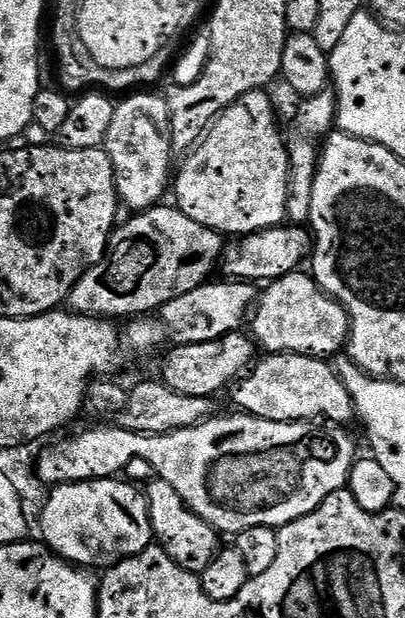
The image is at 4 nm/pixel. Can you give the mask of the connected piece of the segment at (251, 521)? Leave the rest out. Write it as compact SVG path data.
M218 414L212 415L210 418L203 421L202 424L195 424L191 428L182 428L181 430L177 430L176 432L166 432L165 434L161 434L160 436L143 436L140 432L129 432L124 428L120 428L118 426L112 426L112 428L91 428L88 432L83 432L80 436L75 436L72 440L63 440L60 444L51 444L48 443L46 447L44 447L43 452L40 454L37 459L37 475L46 483L48 486L54 486L57 484L76 484L77 482L81 482L82 480L109 480L120 475L119 472L122 468L127 468L130 466L134 460L144 460L145 463L148 464L149 467L155 468L154 475L158 477L160 480L164 480L165 482L169 482L169 486L173 486L173 490L177 490L177 494L181 497L181 499L187 503L187 508L189 510L193 510L193 514L197 514L201 518L205 518L205 522L209 522L209 526L213 526L216 532L220 534L226 534L226 532L231 532L230 534L238 534L244 532L245 530L249 530L253 526L265 526L266 528L280 529L285 527L289 522L293 522L297 518L301 518L305 514L309 514L313 510L317 510L321 507L321 505L325 502L325 498L329 498L329 494L333 494L334 492L342 492L344 489L348 487L350 478L351 478L351 468L355 464L357 459L357 453L355 453L355 440L353 437L347 433L348 429L343 426L331 426L328 427L328 432L325 429L319 428L323 426L316 426L311 422L292 422L286 420L285 422L273 422L272 420L262 420L261 418L257 418L256 416L249 416L246 414L234 414L235 416L218 416Z

